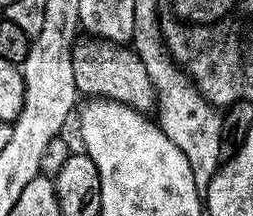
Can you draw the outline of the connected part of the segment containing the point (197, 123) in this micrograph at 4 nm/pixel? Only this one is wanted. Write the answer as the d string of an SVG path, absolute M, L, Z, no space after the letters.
M138 27L138 39L135 42L136 50L146 65L150 80L156 89L156 122L161 131L188 159L192 167L193 180L196 182L196 191L198 195L204 197L212 177L222 163L222 131L225 132L226 121L223 116L220 117L221 110L203 99L195 86L188 85L184 88L182 84L177 83L178 71L175 66L160 67L162 51L158 36L159 27Z

